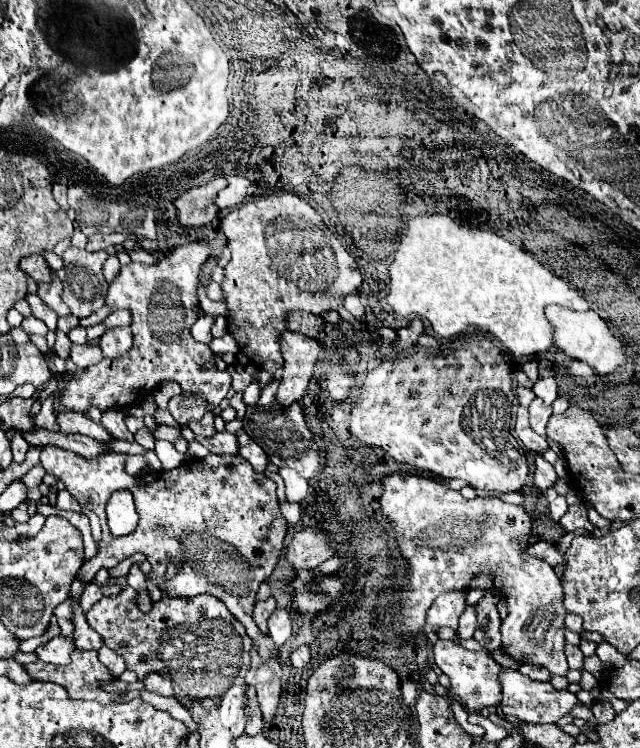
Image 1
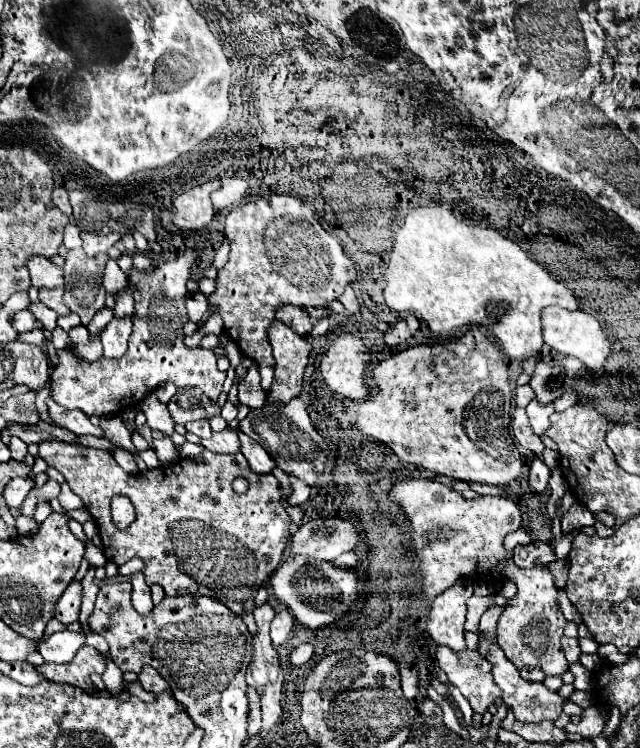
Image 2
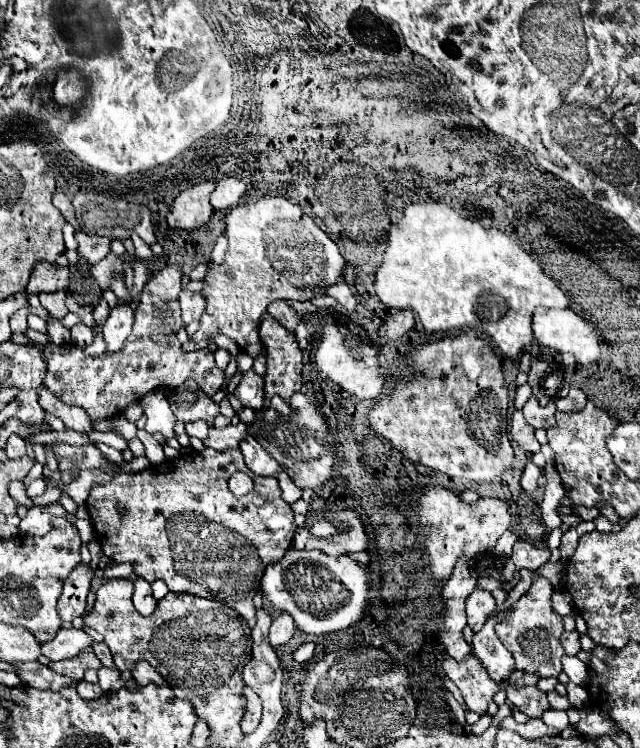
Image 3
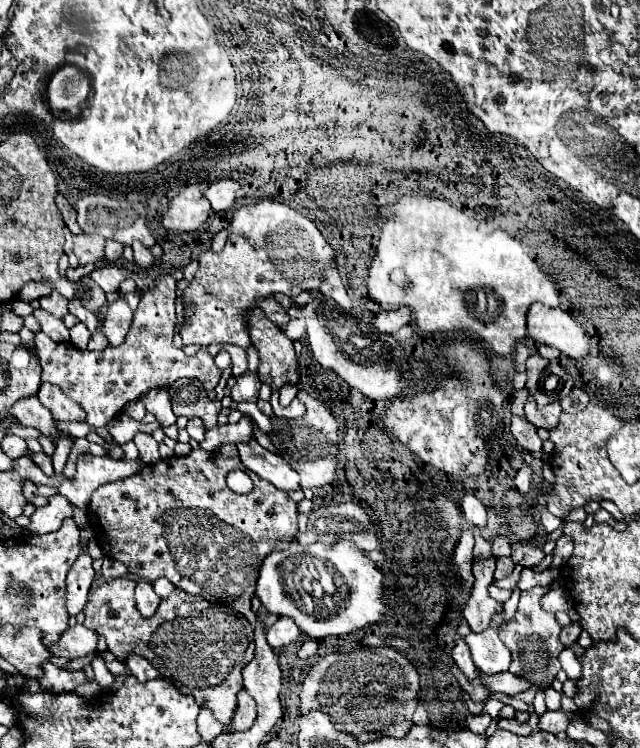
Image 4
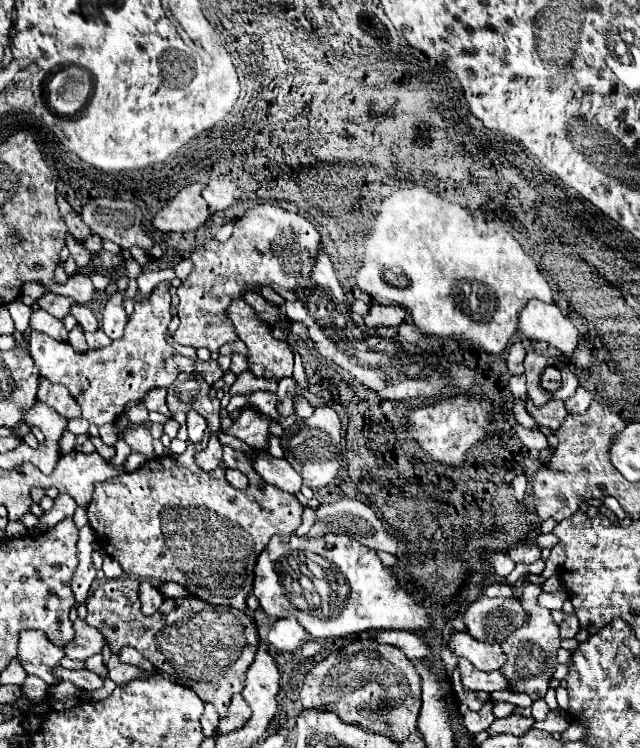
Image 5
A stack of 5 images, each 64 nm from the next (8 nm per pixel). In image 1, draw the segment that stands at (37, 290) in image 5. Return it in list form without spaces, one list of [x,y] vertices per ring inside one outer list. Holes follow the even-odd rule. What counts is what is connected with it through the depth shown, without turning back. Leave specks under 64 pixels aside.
[[[32,254],[32,256],[22,258],[22,260],[20,260],[20,268],[22,268],[28,276],[32,276],[36,282],[48,280],[50,274],[52,274],[52,270],[50,270],[50,266],[46,264],[46,260],[44,260],[42,254]]]

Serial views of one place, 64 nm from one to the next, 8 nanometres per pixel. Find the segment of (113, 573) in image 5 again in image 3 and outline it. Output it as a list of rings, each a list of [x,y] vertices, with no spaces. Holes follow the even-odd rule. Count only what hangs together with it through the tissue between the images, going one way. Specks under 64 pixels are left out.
[[[110,560],[103,569],[104,577],[108,579],[129,578],[131,575],[133,575],[132,563],[117,563],[111,561],[113,560]]]

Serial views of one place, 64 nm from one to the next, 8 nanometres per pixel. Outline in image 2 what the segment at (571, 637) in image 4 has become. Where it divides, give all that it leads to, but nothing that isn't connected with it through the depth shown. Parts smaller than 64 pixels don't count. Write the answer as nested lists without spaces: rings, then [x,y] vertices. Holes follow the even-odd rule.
[[[562,638],[562,648],[564,648],[564,654],[566,654],[566,660],[570,662],[570,664],[576,664],[576,662],[580,662],[580,646],[578,646],[578,642],[574,640],[574,638]]]

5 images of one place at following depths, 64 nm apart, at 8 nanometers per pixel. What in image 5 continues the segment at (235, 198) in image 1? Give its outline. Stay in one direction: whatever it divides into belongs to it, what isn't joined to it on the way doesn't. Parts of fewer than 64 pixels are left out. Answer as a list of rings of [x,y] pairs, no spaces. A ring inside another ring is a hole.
[[[210,180],[208,186],[202,190],[202,196],[208,202],[210,212],[218,212],[218,210],[228,208],[234,202],[236,188],[238,186],[228,180]]]

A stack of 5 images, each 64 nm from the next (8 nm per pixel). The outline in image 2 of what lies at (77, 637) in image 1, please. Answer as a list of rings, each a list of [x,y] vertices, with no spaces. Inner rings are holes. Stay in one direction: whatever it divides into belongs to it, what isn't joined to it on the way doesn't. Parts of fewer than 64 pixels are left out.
[[[84,632],[84,634],[86,634],[86,646],[92,646],[92,648],[96,648],[96,650],[102,652],[102,654],[108,652],[108,646],[106,646],[106,642],[102,640],[100,634],[94,634],[94,632]]]

